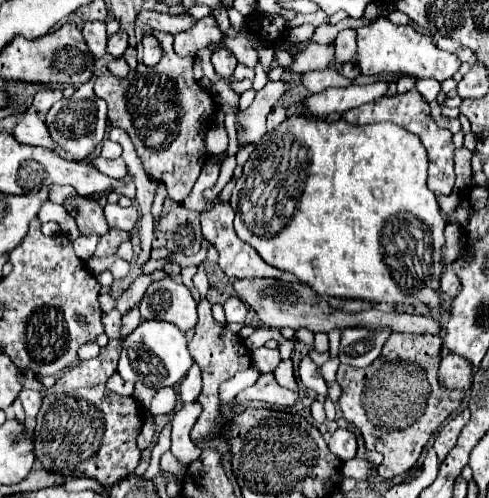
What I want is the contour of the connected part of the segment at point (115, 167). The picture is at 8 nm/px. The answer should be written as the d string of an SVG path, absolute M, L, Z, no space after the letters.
M93 156L93 158L85 158L85 162L93 164L99 172L103 172L103 174L107 174L107 176L111 176L111 178L117 178L117 180L125 178L125 174L127 174L123 158L105 160L105 158L101 158L101 156Z

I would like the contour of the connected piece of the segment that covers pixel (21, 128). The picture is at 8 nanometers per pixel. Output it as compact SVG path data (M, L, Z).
M27 110L27 112L21 116L21 120L19 120L19 124L17 124L17 128L15 128L13 136L15 136L15 138L17 138L17 142L21 142L21 144L49 148L49 150L55 150L57 154L65 156L67 160L71 160L71 156L69 156L67 152L63 152L63 150L61 150L61 146L51 138L51 134L49 134L49 130L47 130L45 122L37 116L37 112L35 112L35 110L33 110L33 112L31 112L31 110Z

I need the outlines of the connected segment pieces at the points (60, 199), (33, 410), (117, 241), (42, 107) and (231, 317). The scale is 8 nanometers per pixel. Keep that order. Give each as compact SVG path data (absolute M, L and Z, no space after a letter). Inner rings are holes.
M49 186L47 190L49 190L49 202L55 202L55 204L63 204L65 198L75 192L71 186Z
M21 390L19 400L23 402L27 418L35 418L41 408L41 402L43 402L43 392L41 390Z
M110 228L107 234L99 238L93 256L102 258L114 255L120 244L130 239L130 235L129 232Z
M41 90L35 94L35 100L33 100L33 108L37 112L47 112L55 102L59 102L63 98L61 90Z
M229 298L225 304L225 316L227 316L227 322L245 322L245 316L247 316L247 306L237 298Z

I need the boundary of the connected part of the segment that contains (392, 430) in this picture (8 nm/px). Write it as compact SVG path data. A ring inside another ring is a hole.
M393 332L383 346L383 354L369 364L367 368L351 368L341 364L337 370L337 384L341 386L339 406L347 422L355 424L363 434L365 448L377 450L383 454L383 462L379 466L379 476L383 480L397 478L399 474L409 472L429 438L437 432L437 428L461 406L465 392L443 388L437 380L437 368L441 362L443 338L439 334L401 334Z

